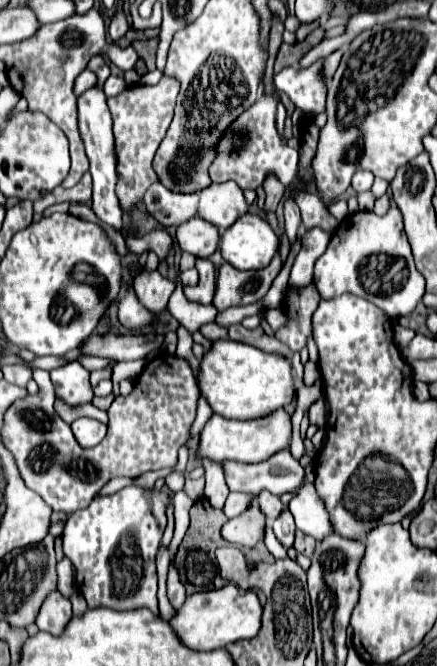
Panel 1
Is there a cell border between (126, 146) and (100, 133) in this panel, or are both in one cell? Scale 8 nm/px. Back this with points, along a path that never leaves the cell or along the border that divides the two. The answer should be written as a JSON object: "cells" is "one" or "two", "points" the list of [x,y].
{"cells":"two","points":[[107,98],[107,104],[112,116],[112,131],[117,157],[118,182],[116,193],[124,212]]}

